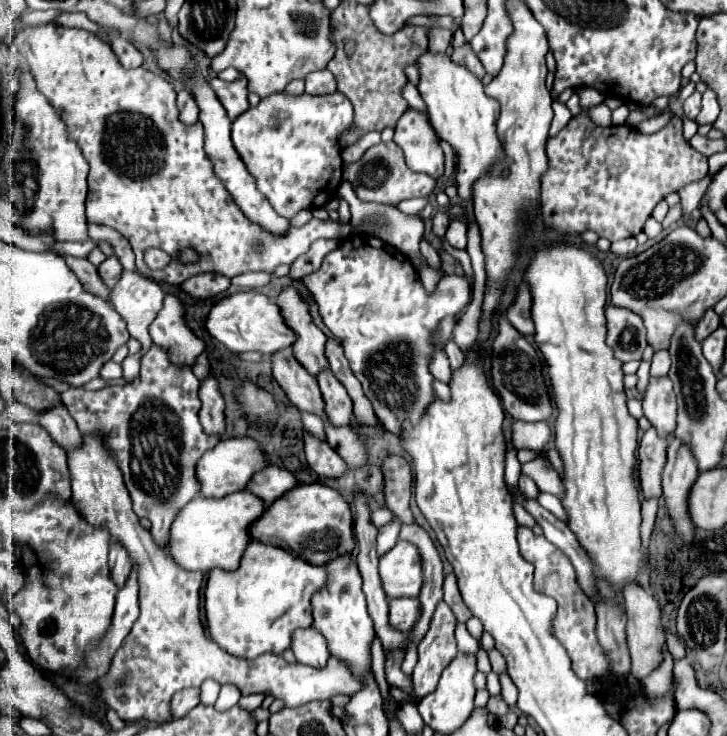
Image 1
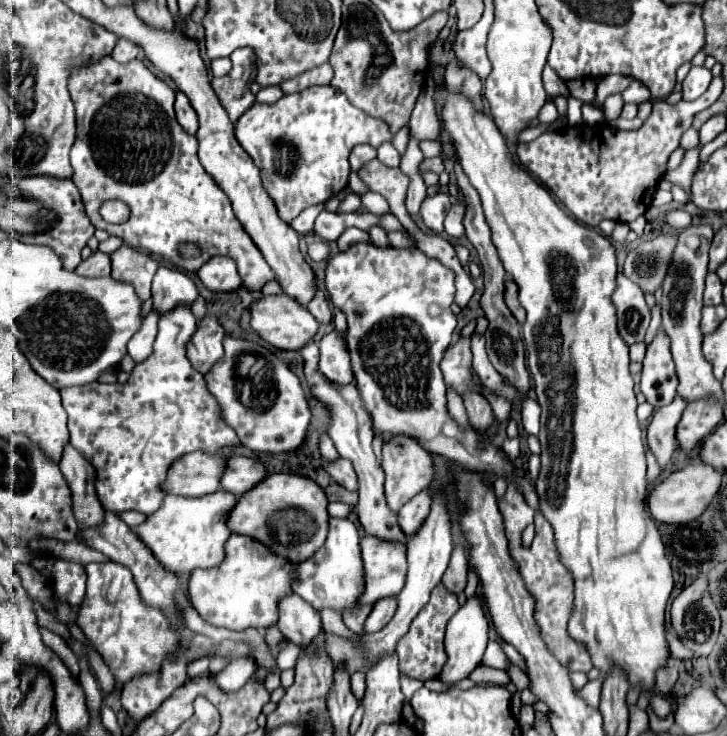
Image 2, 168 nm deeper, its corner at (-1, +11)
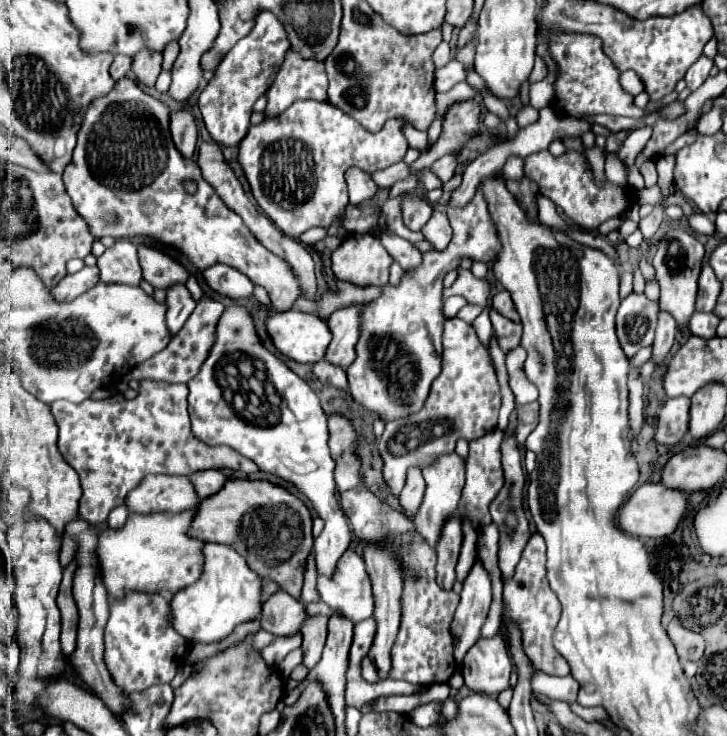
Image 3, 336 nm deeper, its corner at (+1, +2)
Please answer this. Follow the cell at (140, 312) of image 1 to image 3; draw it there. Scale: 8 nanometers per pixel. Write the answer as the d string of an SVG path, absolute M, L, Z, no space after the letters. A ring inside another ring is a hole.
M126 238L116 240L114 246L104 250L104 254L98 258L98 268L102 282L138 286L142 280L142 268L138 264L136 246Z

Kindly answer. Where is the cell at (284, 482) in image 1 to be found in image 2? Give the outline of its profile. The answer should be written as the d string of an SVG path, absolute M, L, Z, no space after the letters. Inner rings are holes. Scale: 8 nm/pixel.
M230 457L228 467L222 475L222 489L242 495L258 485L264 477L268 477L268 469L264 463L254 461L252 457Z

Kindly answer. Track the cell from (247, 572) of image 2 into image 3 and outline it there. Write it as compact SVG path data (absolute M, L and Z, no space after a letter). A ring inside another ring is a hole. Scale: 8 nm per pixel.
M204 544L204 566L198 582L174 594L170 602L170 624L188 642L214 642L226 638L234 626L260 616L262 578L254 574L234 548Z

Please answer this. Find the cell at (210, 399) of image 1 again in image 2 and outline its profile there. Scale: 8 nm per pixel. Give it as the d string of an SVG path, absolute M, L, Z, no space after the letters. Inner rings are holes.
M206 315L206 319L198 325L198 331L194 333L194 337L186 347L188 359L198 373L208 375L212 365L216 365L220 357L224 357L222 339L224 339L224 329L216 321L216 317Z

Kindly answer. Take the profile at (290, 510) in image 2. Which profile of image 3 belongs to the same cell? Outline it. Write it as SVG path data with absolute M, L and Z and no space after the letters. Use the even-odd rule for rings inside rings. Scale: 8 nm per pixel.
M228 480L218 494L202 498L190 536L202 542L218 542L234 548L260 578L268 578L300 600L306 556L312 552L312 516L308 508L282 486L268 480Z

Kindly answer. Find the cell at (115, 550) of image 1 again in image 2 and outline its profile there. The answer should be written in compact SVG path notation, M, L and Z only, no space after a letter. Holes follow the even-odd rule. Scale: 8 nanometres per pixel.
M116 561L86 565L88 591L80 607L78 627L86 639L106 657L108 667L118 681L126 681L140 673L150 673L160 667L164 653L174 651L180 645L180 637L172 631L170 623L158 609L146 607L132 581L128 567Z

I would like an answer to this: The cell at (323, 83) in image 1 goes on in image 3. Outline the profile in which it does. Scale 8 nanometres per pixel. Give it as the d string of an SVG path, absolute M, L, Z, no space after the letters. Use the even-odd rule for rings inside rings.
M286 52L282 66L276 72L274 82L266 90L266 118L276 118L296 100L318 100L324 102L328 90L328 78L324 62L314 62L314 58L302 58L300 54Z

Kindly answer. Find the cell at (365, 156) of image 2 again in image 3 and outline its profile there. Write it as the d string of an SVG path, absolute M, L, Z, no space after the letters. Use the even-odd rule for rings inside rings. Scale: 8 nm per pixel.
M360 168L346 170L346 184L350 190L350 204L360 204L370 200L378 190L372 176Z

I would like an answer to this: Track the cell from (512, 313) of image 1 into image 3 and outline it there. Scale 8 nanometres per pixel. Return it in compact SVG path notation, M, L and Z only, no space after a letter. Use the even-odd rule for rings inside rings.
M500 290L498 294L494 294L494 298L492 298L492 308L494 308L496 312L500 312L502 316L510 318L512 322L520 322L518 312L514 310L514 302L512 302L508 290Z

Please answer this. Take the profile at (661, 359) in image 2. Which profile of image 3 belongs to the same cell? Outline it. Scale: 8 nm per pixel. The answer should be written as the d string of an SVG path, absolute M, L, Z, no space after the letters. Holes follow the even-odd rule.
M660 312L656 338L654 338L654 352L652 352L656 364L664 362L664 358L670 354L670 348L676 342L676 334L678 334L678 326L674 318L670 318L670 314L666 312Z

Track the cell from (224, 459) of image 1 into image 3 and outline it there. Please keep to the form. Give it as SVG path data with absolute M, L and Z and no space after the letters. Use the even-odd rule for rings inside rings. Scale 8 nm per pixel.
M146 476L142 484L138 484L132 494L126 496L124 506L130 514L156 514L156 512L172 512L178 514L182 510L190 510L198 506L198 496L188 476Z

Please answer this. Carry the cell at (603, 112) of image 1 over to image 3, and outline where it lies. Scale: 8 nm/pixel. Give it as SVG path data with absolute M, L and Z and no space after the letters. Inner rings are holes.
M626 70L626 72L622 72L622 76L620 76L620 84L622 84L622 88L624 88L626 92L630 92L632 96L636 96L636 94L640 94L640 92L644 90L642 80L638 78L638 74L636 74L634 70Z

